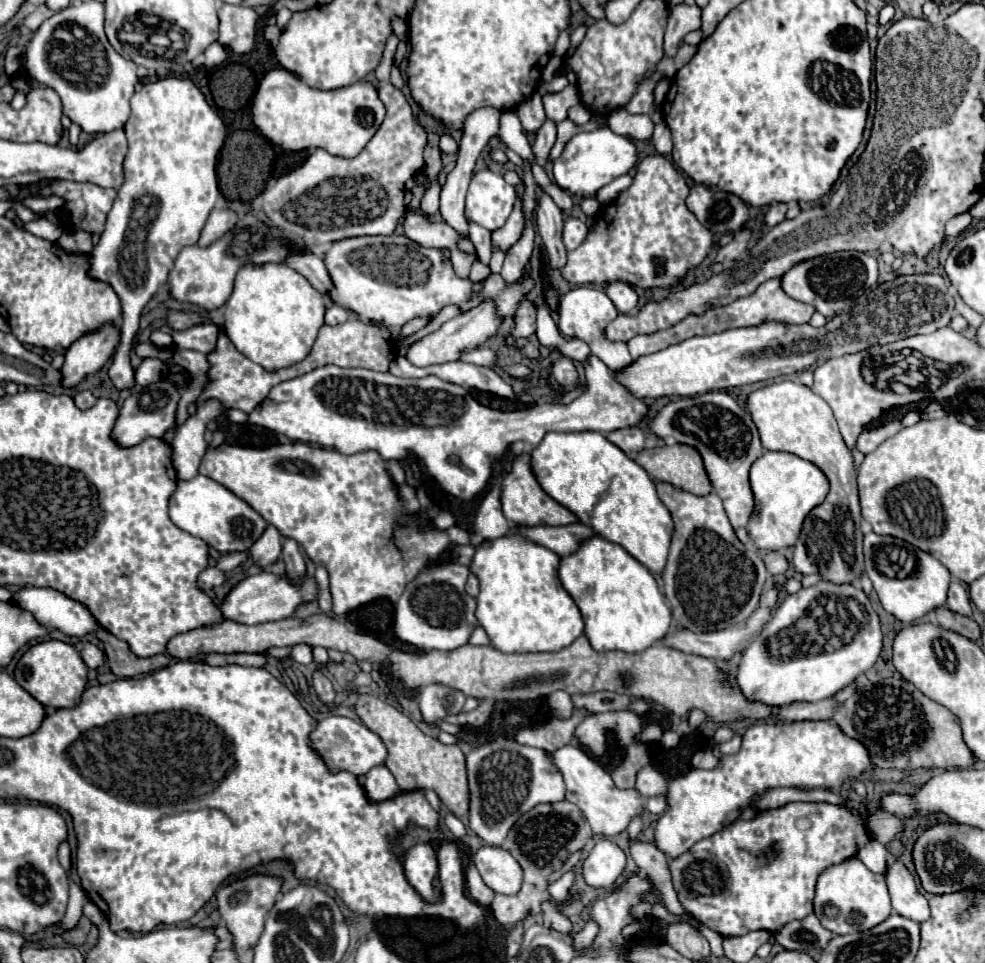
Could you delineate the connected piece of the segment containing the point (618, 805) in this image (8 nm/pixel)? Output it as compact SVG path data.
M564 745L556 751L548 751L548 757L552 759L552 765L562 773L564 785L566 785L566 799L584 813L588 819L594 837L596 835L618 835L626 831L630 819L644 811L644 801L636 789L620 791L616 789L610 773L592 757L588 757L580 747L576 745Z

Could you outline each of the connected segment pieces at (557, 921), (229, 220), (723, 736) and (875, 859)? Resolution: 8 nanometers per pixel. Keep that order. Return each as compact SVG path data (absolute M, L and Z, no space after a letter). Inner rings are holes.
M544 903L542 913L544 913L544 927L552 927L554 931L560 931L562 935L570 935L572 933L572 923L568 921L568 917L564 917L550 903Z
M216 207L210 213L210 217L202 229L202 235L198 239L198 247L208 247L208 243L214 243L216 239L220 239L220 235L228 233L236 225L236 219L238 217L234 211L224 209L224 207Z
M720 725L720 727L716 729L716 733L714 733L712 741L714 741L716 745L720 745L720 743L726 743L726 741L730 741L734 735L736 735L736 733L734 733L734 731L732 731L728 725Z
M876 839L868 841L862 849L858 849L856 857L858 857L870 871L880 871L880 873L886 871L888 851L886 851L886 847L884 847L880 841L876 841Z

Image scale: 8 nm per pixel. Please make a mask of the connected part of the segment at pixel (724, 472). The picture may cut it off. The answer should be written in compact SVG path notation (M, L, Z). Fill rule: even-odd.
M708 391L704 395L682 397L664 405L654 417L646 419L646 427L660 439L670 439L682 445L694 447L704 461L706 475L714 493L722 499L724 511L732 527L744 527L754 511L754 497L748 483L748 471L752 463L764 453L758 437L758 429L744 407L726 391Z

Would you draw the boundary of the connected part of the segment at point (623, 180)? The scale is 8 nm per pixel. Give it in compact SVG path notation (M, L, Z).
M622 175L620 179L614 179L612 183L608 183L604 189L600 189L598 191L598 195L596 195L596 199L604 205L604 203L610 203L620 191L624 191L626 187L630 187L632 185L632 177L630 175Z

